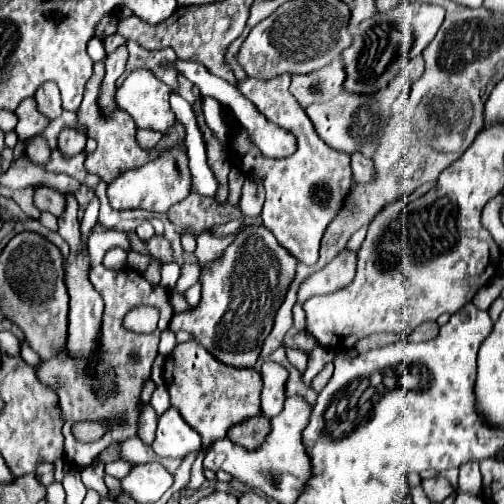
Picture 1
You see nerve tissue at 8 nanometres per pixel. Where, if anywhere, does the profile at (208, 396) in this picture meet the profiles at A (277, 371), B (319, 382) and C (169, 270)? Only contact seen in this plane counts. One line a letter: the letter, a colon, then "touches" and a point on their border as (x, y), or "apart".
A: touches (261, 391)
B: apart
C: apart

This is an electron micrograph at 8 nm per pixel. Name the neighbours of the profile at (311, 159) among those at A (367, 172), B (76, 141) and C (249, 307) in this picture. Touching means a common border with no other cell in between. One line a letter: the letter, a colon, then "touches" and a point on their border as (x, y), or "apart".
A: touches (350, 167)
B: apart
C: touches (275, 238)

